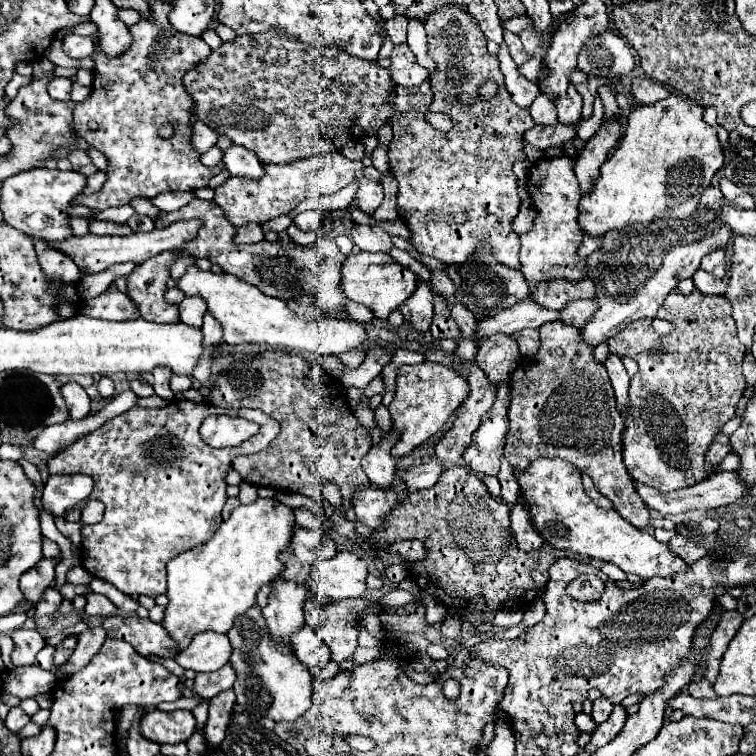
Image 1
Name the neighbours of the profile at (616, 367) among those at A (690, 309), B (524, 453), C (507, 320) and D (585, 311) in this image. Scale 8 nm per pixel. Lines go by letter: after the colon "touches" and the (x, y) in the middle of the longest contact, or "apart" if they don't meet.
A: touches (628, 398)
B: touches (613, 391)
C: apart
D: apart

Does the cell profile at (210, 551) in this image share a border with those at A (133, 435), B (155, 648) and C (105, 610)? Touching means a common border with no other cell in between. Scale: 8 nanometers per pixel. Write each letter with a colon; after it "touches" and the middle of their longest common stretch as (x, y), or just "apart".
A: touches (187, 550)
B: touches (170, 636)
C: apart

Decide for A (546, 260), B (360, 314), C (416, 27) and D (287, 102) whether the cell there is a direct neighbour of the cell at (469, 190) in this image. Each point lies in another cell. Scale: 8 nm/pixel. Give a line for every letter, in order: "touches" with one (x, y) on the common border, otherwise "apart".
A: touches (519, 252)
B: apart
C: touches (427, 48)
D: touches (394, 118)

